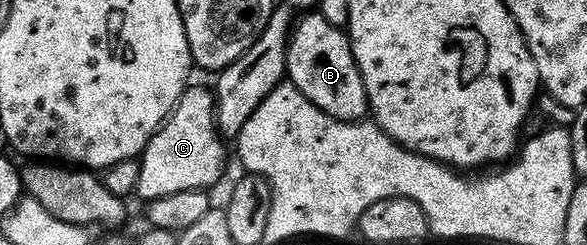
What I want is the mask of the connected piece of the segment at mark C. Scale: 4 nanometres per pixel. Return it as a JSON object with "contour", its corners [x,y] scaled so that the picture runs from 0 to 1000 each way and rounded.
{"contour":[[[320,351],[302,429],[284,473],[276,518],[262,539],[257,571],[244,600],[244,624],[237,649],[237,755],[233,796],[244,820],[259,812],[283,812],[305,804],[313,788],[332,788],[337,763],[359,763],[380,714],[380,678],[387,665],[387,616],[383,571],[373,547],[373,522],[366,494],[366,412],[358,367],[346,355]]]}

